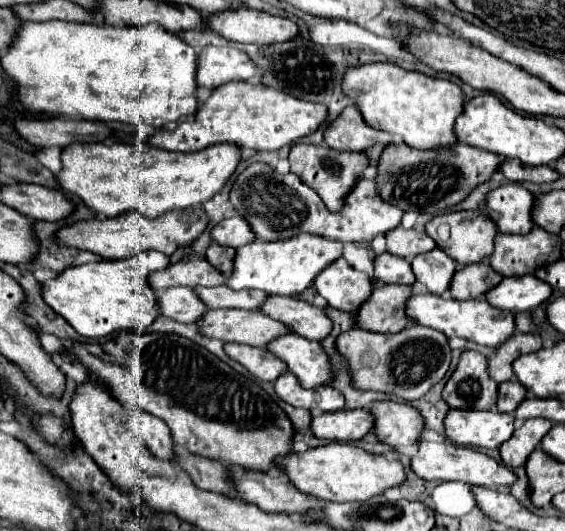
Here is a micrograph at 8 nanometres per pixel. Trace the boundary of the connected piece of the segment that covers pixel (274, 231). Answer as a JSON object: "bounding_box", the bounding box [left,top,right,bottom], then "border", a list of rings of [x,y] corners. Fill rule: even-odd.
{"bounding_box":[229,162,403,244],"border":[[[253,162],[247,166],[231,186],[229,202],[233,208],[247,220],[257,240],[275,242],[287,240],[301,232],[319,234],[329,240],[365,244],[371,242],[377,234],[385,234],[399,226],[403,212],[397,206],[391,206],[379,198],[375,182],[361,178],[359,184],[347,194],[345,206],[339,212],[327,212],[327,206],[319,200],[319,194],[303,184],[295,174],[277,174],[265,162]]]}

